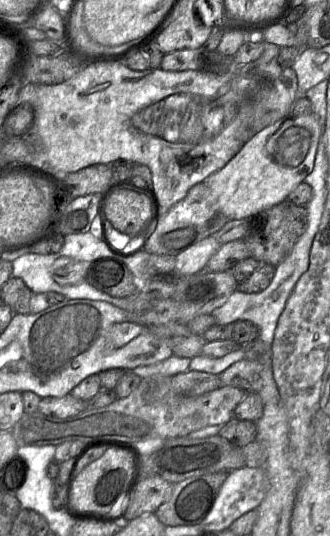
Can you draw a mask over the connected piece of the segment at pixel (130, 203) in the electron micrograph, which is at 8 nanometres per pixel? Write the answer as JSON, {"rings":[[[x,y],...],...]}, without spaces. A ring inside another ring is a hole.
{"rings":[[[121,189],[106,200],[105,219],[123,234],[137,237],[145,234],[151,221],[155,221],[155,206],[152,199],[138,191]]]}

